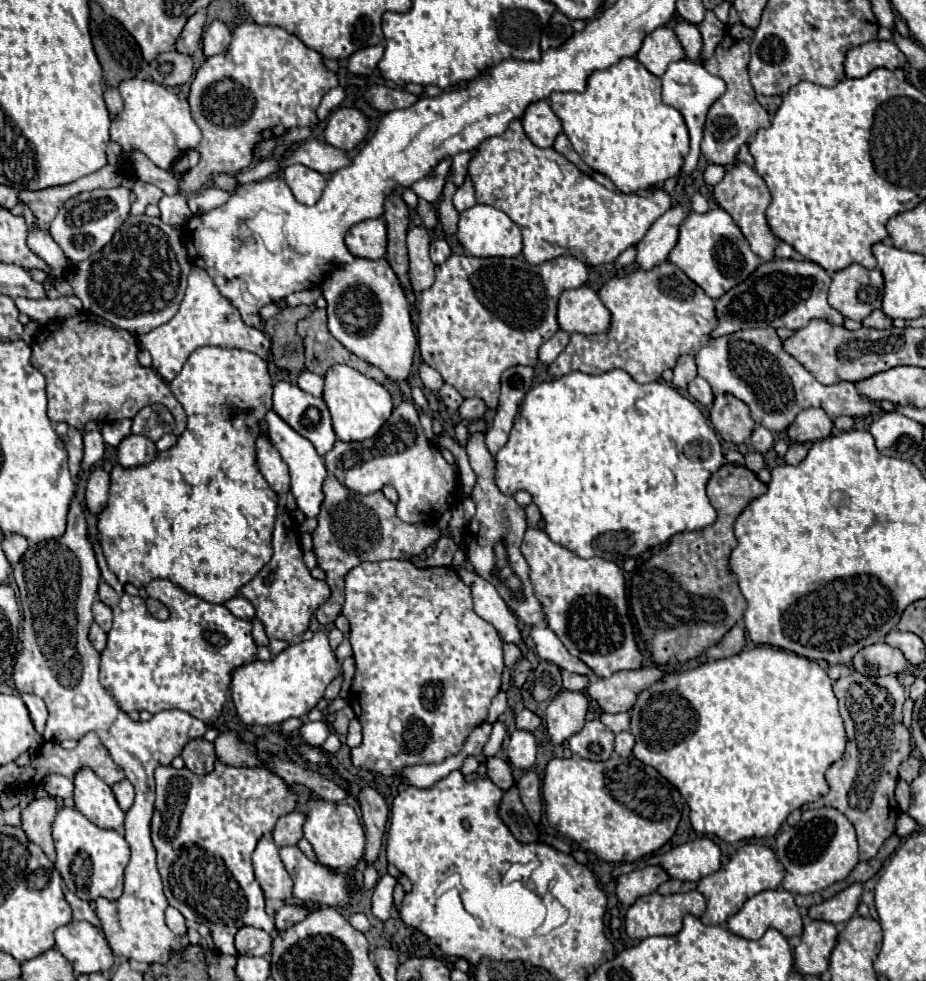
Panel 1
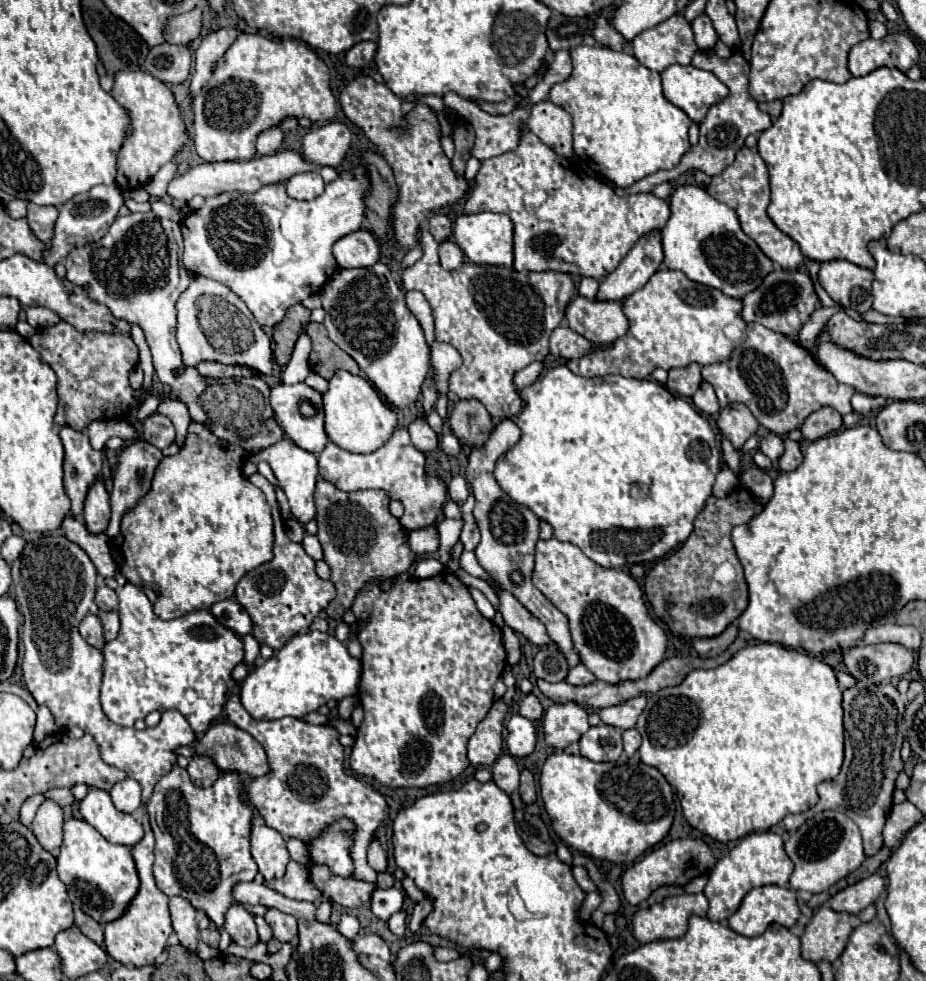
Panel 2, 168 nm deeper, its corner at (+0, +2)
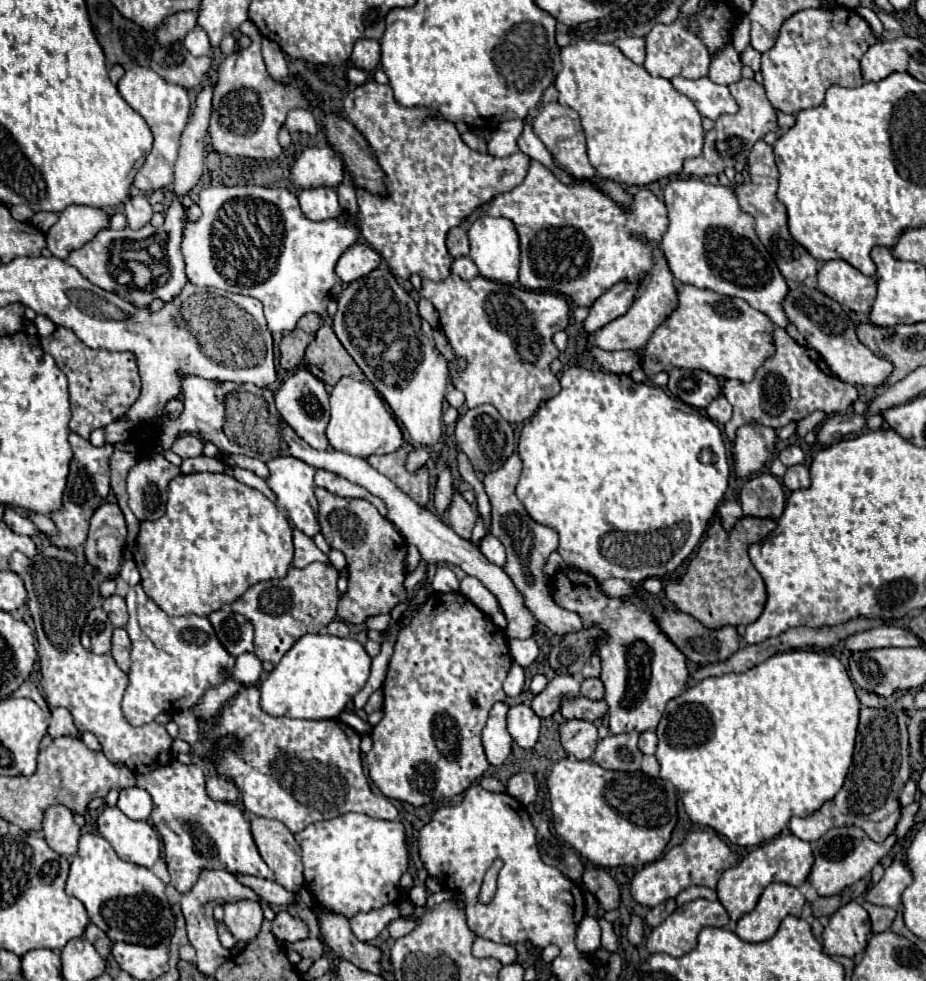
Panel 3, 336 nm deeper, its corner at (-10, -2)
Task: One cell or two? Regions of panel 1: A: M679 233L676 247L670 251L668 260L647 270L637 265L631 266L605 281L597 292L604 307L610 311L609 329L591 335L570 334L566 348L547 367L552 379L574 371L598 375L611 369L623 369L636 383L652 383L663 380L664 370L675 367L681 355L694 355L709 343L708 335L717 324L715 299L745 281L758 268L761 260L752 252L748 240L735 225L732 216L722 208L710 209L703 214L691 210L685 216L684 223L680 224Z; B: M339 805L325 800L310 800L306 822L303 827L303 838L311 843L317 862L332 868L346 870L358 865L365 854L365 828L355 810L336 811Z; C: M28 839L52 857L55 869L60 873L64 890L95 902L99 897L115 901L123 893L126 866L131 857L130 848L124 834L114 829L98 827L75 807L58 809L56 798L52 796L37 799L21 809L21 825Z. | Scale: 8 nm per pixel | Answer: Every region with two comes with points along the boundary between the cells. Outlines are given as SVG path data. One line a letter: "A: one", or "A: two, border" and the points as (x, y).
A: two, border (666, 260), (673, 262), (714, 300)
B: one
C: two, border (58, 809), (55, 812), (50, 828), (51, 841), (54, 844), (55, 854), (53, 857)

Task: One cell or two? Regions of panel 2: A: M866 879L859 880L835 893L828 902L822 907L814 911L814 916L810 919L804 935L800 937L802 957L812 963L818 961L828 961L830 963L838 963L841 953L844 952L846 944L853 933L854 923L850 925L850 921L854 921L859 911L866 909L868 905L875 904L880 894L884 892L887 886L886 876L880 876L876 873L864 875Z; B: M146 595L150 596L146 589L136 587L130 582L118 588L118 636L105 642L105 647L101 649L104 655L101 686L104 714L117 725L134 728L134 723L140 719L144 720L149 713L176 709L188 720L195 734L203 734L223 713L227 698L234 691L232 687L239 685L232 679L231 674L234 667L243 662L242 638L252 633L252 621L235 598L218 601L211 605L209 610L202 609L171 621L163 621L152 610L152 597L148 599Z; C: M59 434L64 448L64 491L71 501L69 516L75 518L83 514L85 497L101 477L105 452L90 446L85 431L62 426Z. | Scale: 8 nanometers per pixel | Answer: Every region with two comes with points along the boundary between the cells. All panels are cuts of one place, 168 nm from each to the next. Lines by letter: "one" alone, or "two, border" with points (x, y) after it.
A: two, border (828, 902), (835, 910), (848, 912), (854, 918)
B: two, border (209, 610), (222, 625), (230, 628), (241, 638)
C: one

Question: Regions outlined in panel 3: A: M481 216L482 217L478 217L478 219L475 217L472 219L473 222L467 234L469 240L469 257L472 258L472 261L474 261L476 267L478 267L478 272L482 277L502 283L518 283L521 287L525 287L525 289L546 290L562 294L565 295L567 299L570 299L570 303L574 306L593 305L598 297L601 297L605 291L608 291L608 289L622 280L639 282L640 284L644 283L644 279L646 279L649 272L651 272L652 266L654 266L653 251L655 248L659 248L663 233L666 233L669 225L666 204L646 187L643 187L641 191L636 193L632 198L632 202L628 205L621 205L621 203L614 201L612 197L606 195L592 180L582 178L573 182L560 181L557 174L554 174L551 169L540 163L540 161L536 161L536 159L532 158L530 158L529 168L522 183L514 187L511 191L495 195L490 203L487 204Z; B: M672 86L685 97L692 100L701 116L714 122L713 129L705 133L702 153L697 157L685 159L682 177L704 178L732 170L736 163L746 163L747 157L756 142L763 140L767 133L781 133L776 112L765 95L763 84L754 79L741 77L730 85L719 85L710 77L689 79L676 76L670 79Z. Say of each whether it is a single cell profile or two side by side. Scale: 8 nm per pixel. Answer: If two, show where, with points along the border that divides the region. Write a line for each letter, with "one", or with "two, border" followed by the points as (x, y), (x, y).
A: two, border (483, 213), (494, 217), (503, 216), (514, 225), (518, 236), (520, 252), (518, 282)
B: two, border (727, 86), (738, 108), (734, 113), (720, 114), (714, 120)

